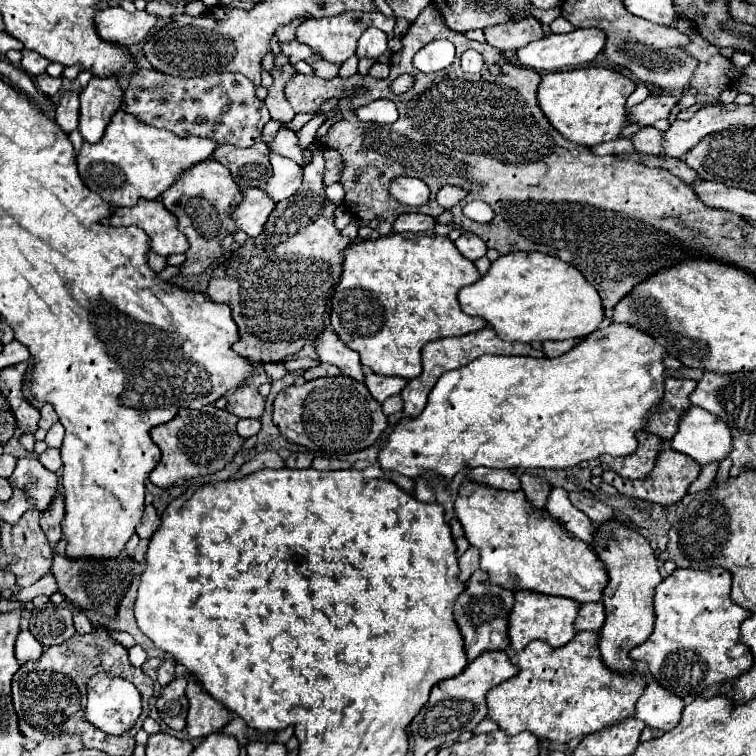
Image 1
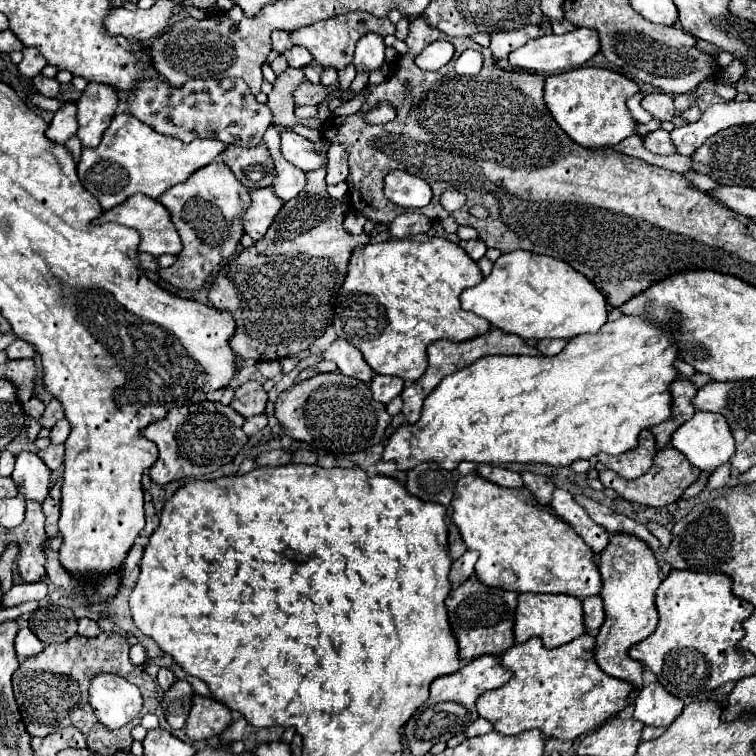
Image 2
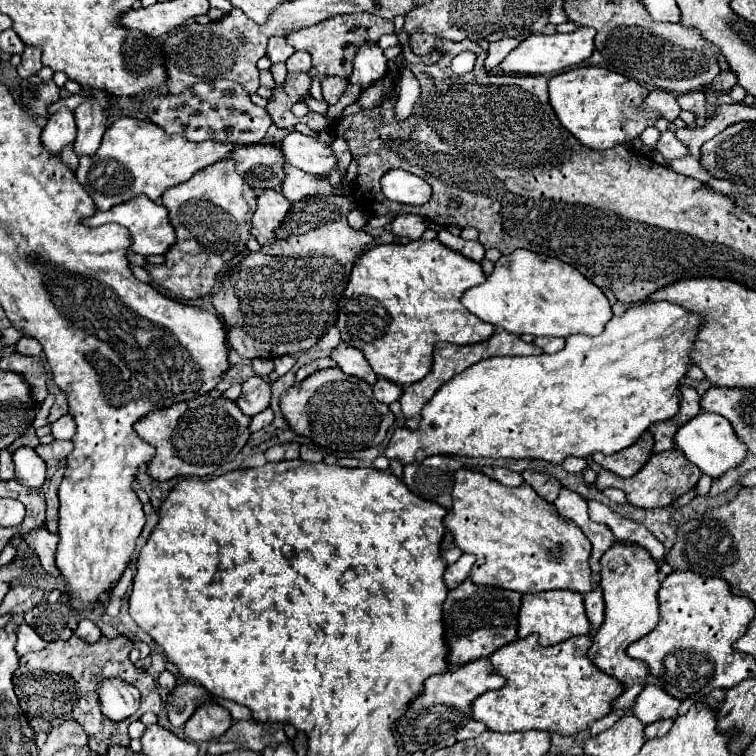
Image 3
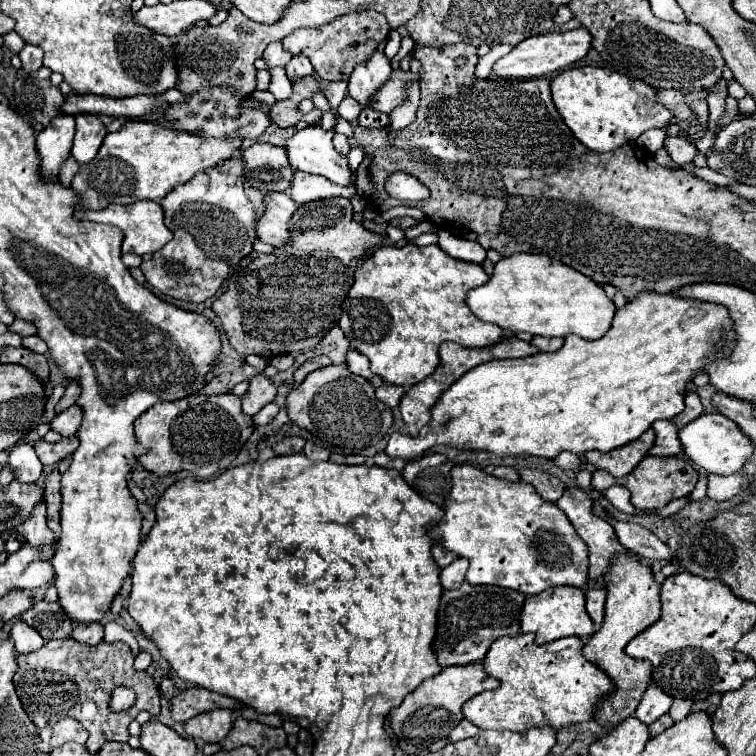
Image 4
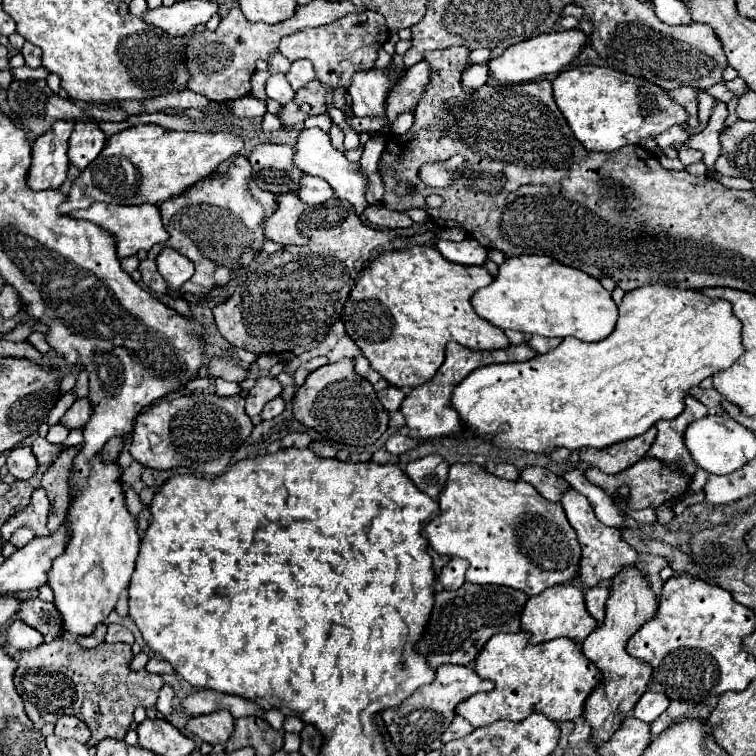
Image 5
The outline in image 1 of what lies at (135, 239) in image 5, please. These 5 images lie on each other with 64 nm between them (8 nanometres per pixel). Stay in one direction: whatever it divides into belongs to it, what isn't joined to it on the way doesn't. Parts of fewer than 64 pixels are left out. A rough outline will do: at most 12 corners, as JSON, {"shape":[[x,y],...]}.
{"shape":[[160,200],[116,208],[112,226],[138,226],[162,256],[188,250],[178,220]]}

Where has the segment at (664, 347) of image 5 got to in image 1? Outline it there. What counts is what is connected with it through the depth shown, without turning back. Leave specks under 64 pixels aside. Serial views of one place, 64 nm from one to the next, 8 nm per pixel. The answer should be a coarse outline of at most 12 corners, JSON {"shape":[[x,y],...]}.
{"shape":[[610,324],[560,358],[484,354],[398,422],[382,470],[628,456],[664,348]]}

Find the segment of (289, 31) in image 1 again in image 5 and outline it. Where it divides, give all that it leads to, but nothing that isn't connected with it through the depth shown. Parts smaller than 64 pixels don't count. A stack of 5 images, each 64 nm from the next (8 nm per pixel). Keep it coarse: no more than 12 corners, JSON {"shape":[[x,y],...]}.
{"shape":[[274,50],[268,60],[270,74],[286,74],[290,60]]}

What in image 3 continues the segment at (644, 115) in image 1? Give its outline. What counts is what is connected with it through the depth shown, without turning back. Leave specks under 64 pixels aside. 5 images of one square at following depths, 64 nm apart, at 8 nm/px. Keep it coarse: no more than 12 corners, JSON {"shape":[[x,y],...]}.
{"shape":[[652,90],[644,106],[658,110],[668,122],[680,116],[676,96]]}

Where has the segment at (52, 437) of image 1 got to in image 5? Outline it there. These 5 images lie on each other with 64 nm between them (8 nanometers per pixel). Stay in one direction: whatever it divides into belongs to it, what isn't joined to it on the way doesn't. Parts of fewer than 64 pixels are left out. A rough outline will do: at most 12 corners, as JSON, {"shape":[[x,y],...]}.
{"shape":[[80,398],[66,410],[60,424],[76,430],[92,414],[88,398]]}

